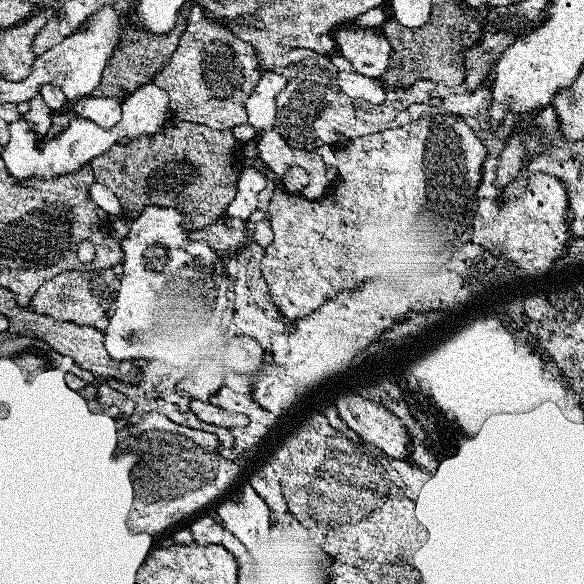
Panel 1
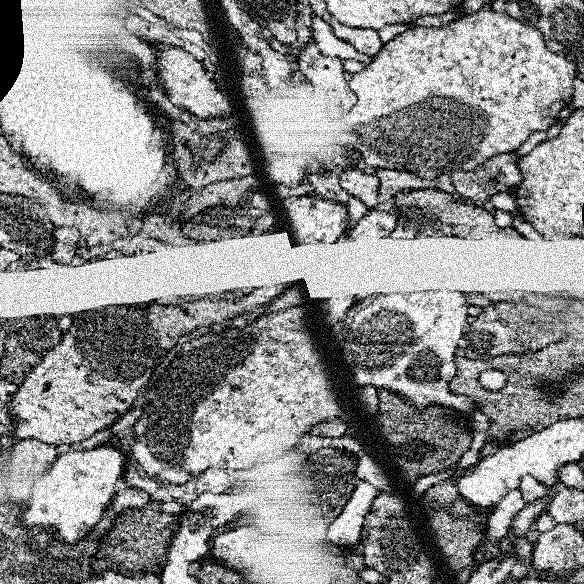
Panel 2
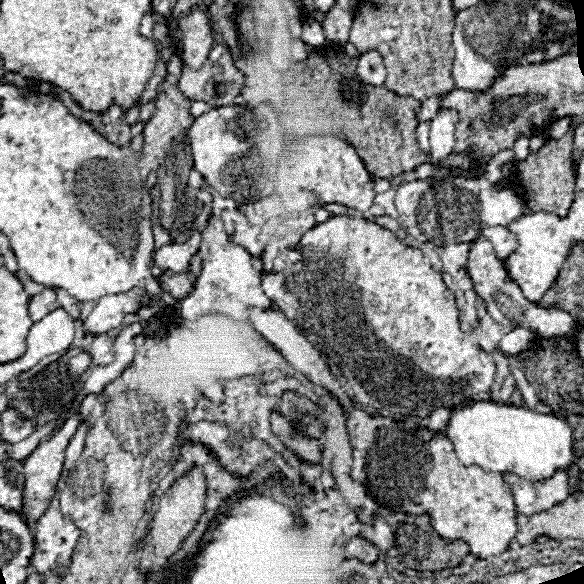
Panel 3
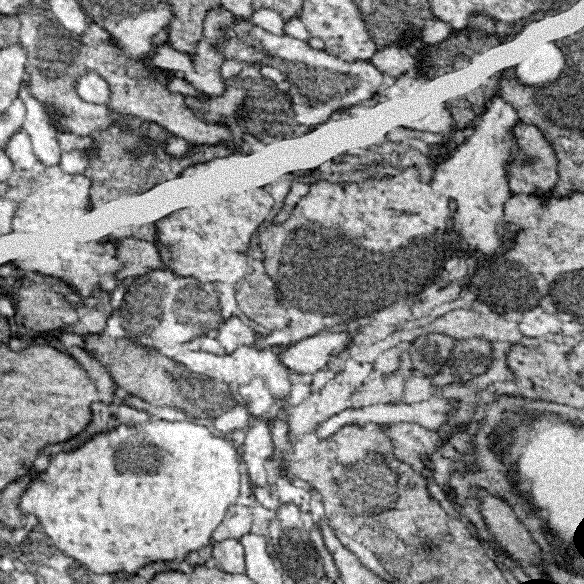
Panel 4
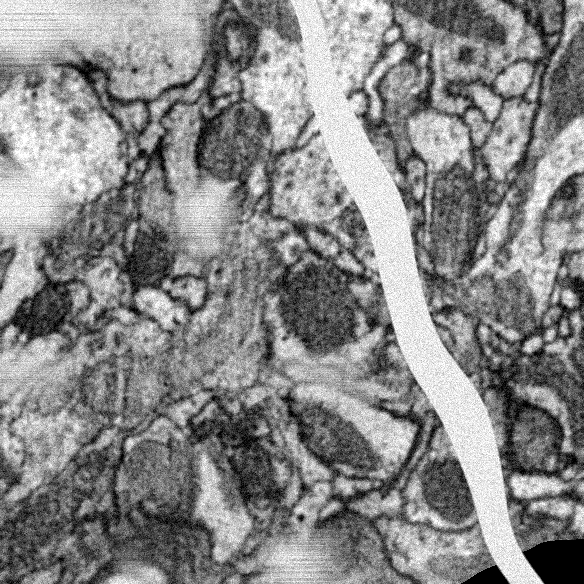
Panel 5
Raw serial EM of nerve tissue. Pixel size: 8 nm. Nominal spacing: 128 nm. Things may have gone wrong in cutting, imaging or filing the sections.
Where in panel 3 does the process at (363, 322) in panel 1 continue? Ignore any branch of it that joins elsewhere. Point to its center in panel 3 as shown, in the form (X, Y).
(229, 284)

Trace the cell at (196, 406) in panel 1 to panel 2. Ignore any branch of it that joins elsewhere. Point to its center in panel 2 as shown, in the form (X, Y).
(354, 182)

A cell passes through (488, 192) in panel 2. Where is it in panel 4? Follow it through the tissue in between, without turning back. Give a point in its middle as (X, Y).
(104, 417)

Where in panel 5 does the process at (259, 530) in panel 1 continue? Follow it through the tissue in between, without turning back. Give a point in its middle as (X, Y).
(169, 315)

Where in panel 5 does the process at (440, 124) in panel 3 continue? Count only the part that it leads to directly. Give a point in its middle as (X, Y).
(507, 140)

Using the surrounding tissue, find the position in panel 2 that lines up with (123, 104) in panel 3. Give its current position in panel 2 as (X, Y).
(507, 188)

